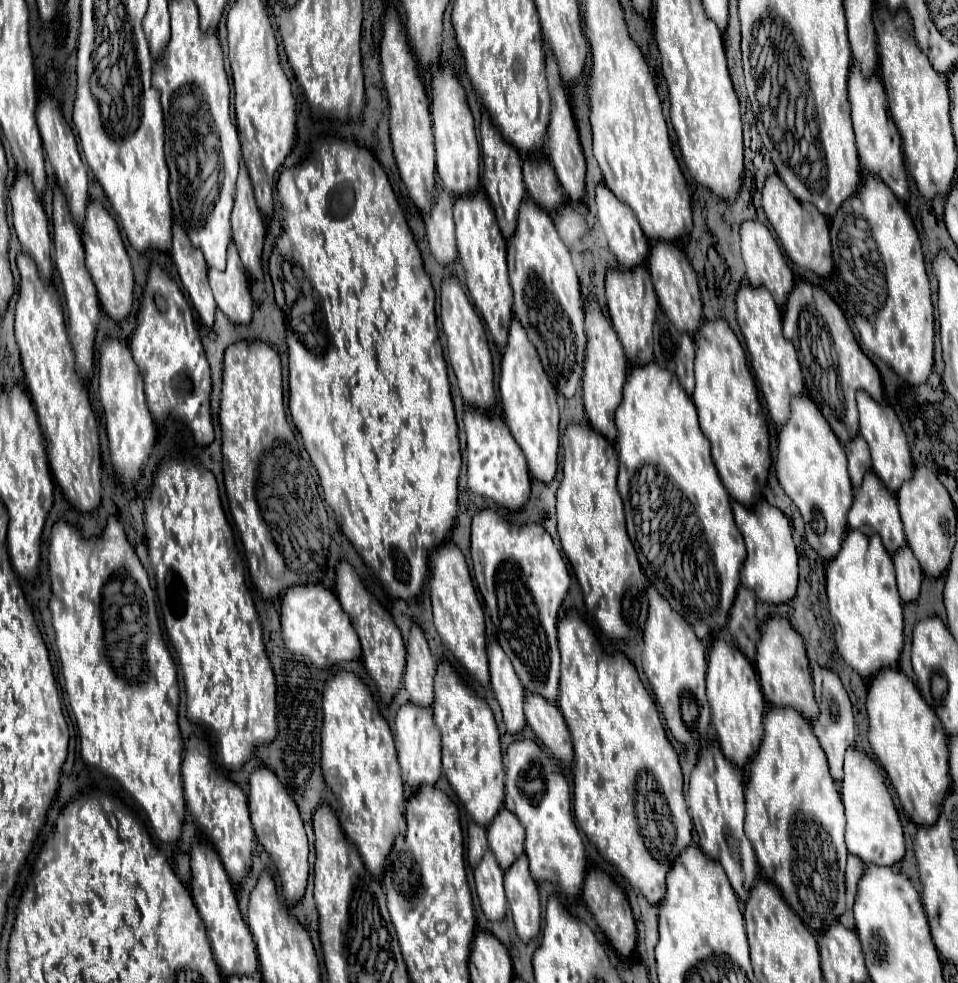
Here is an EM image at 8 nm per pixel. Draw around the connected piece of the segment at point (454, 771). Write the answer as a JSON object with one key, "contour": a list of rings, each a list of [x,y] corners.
{"contour":[[[443,661],[435,675],[435,725],[441,731],[443,743],[443,771],[449,785],[465,805],[467,815],[481,827],[487,827],[505,799],[505,771],[499,745],[499,731],[493,713],[485,699],[481,699],[469,685],[465,685],[453,667]]]}

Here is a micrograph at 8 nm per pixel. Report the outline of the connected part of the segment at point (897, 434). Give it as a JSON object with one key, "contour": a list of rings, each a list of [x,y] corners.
{"contour":[[[859,391],[857,407],[859,407],[861,435],[871,449],[873,473],[883,481],[883,485],[891,493],[897,493],[899,485],[903,481],[911,479],[911,475],[913,475],[913,461],[911,461],[911,453],[909,453],[909,447],[907,447],[907,439],[905,439],[905,433],[901,429],[901,423],[897,419],[895,411],[887,403],[875,403],[865,391]]]}

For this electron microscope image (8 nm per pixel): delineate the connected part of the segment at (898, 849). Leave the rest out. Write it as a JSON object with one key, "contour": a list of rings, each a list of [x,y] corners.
{"contour":[[[851,747],[845,753],[845,779],[841,783],[841,795],[847,815],[847,829],[845,829],[847,851],[867,865],[871,863],[891,867],[899,863],[905,855],[901,821],[895,803],[887,791],[883,775],[861,747]]]}

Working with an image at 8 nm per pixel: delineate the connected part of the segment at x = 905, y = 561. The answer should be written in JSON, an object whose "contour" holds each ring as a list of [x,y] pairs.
{"contour":[[[905,545],[893,555],[893,565],[895,565],[895,575],[897,575],[897,587],[899,595],[905,603],[911,603],[917,599],[921,581],[923,581],[923,571],[919,567],[919,561],[915,559],[913,551]]]}

